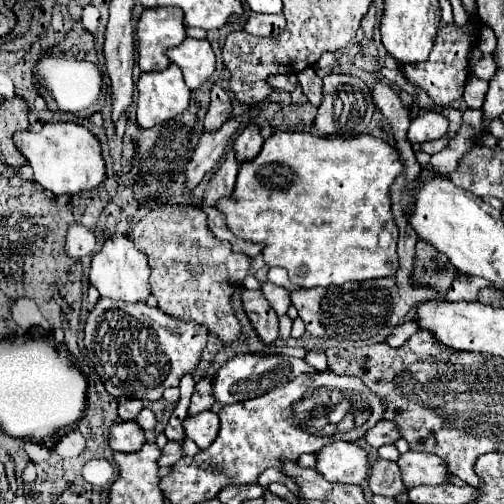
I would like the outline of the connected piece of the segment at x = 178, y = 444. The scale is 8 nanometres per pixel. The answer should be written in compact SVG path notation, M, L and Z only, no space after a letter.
M169 441L161 453L163 455L159 459L159 465L173 467L183 457L183 441Z

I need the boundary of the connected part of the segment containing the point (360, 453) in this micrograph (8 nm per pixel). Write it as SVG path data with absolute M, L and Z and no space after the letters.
M333 441L317 453L317 471L333 483L361 483L369 477L367 451L355 443Z

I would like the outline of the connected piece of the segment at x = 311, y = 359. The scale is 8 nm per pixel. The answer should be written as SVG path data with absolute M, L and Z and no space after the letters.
M311 351L307 357L305 357L307 363L311 363L317 371L323 371L327 367L327 357L323 351Z

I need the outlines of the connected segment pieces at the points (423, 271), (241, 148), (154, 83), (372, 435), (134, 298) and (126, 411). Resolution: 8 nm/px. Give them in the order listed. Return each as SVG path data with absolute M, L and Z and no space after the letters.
M427 241L417 243L415 247L415 259L413 259L413 285L425 287L431 285L431 289L445 293L449 291L453 279L457 275L457 269L449 265L449 259L443 257L443 253L437 253L433 245L427 245Z
M255 123L247 125L233 143L233 151L237 153L237 163L243 165L245 161L257 157L263 147L263 137L259 135L259 127Z
M169 65L159 73L141 73L137 91L137 123L141 127L153 127L183 113L191 95L177 65Z
M383 419L383 421L379 421L379 423L365 435L365 441L367 441L371 447L379 449L381 445L395 443L399 437L401 437L401 435L397 433L397 425L393 425L393 423L389 423L389 421Z
M113 235L111 239L105 241L101 251L93 255L89 281L99 291L101 297L113 297L115 301L137 303L137 301L147 301L147 297L151 295L147 257L145 253L135 249L129 237L123 237L123 235Z
M141 399L123 401L119 405L119 417L121 417L121 421L133 421L137 417L137 411L141 411L143 407L145 407L145 401L141 401Z

